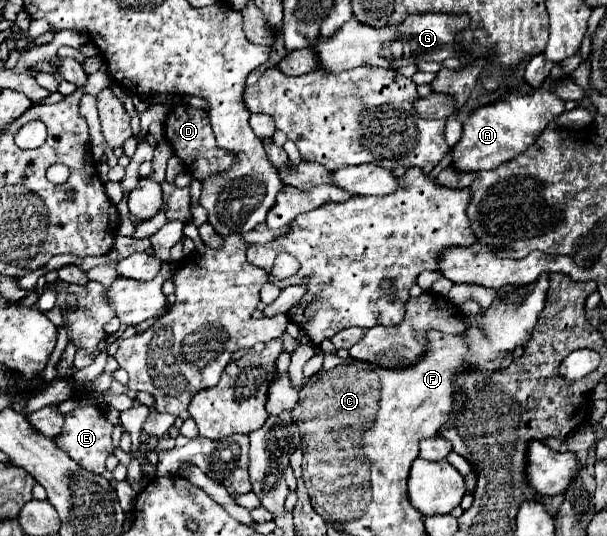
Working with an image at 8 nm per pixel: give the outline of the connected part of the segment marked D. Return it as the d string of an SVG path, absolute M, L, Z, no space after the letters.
M185 106L185 108L173 108L165 120L165 136L167 142L173 146L175 156L181 156L181 162L185 164L185 168L191 172L193 178L197 178L199 182L205 182L209 176L217 176L225 170L231 168L233 164L233 154L229 150L217 148L207 112L203 108L193 108L193 106Z

